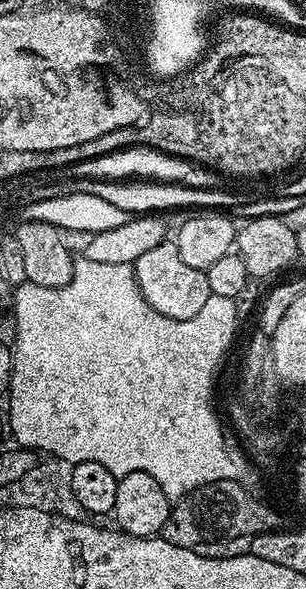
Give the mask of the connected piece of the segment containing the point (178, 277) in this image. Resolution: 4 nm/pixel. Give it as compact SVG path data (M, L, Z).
M166 240L155 244L145 255L134 262L133 275L139 284L139 292L143 292L143 300L151 304L155 312L175 320L191 320L191 316L199 316L203 304L209 299L209 285L204 270L191 268L179 257L176 241Z

